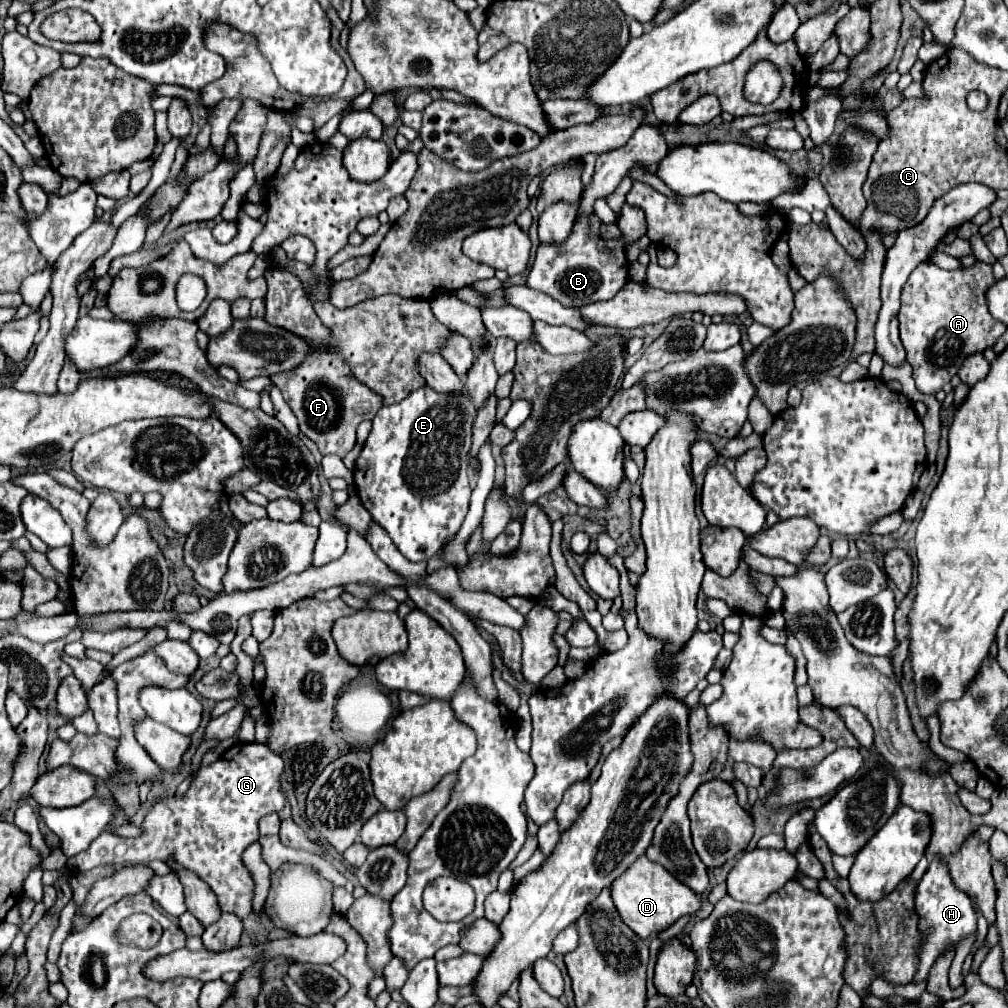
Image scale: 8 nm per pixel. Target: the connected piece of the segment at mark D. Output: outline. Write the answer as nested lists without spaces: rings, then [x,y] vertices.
[[[644,855],[642,859],[636,859],[614,883],[612,883],[612,901],[618,909],[618,915],[622,921],[636,931],[638,937],[648,939],[672,923],[676,923],[680,917],[694,913],[700,907],[700,897],[690,891],[690,887],[682,885],[678,879],[674,879],[660,863],[648,861]]]

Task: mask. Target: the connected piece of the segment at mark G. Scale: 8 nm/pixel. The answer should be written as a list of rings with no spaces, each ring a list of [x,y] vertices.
[[[234,743],[228,751],[220,755],[216,763],[210,767],[200,767],[198,777],[190,783],[190,789],[184,793],[184,797],[168,797],[162,799],[154,805],[154,809],[146,815],[142,827],[144,835],[142,837],[132,837],[124,839],[110,829],[102,831],[94,843],[86,851],[80,851],[78,855],[72,855],[68,859],[68,867],[76,871],[88,871],[96,865],[102,863],[148,863],[148,861],[162,861],[162,859],[172,859],[178,865],[194,871],[204,879],[210,889],[218,897],[218,905],[222,907],[222,913],[236,913],[240,919],[244,919],[250,913],[250,899],[252,899],[252,887],[254,881],[246,873],[240,857],[244,849],[260,839],[258,833],[258,821],[268,815],[268,813],[278,813],[286,805],[286,797],[282,793],[280,785],[280,773],[284,769],[284,761],[278,753],[270,751],[266,745],[260,743]]]

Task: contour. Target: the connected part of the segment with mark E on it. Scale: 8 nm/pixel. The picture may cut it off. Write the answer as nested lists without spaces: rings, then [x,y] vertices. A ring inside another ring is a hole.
[[[430,387],[416,389],[404,401],[382,407],[372,419],[372,431],[356,459],[354,485],[362,499],[362,505],[370,513],[372,521],[382,527],[398,551],[410,561],[426,561],[436,555],[446,539],[460,529],[470,501],[470,477],[468,477],[468,451],[472,447],[472,421],[474,405],[464,395],[442,395]]]

